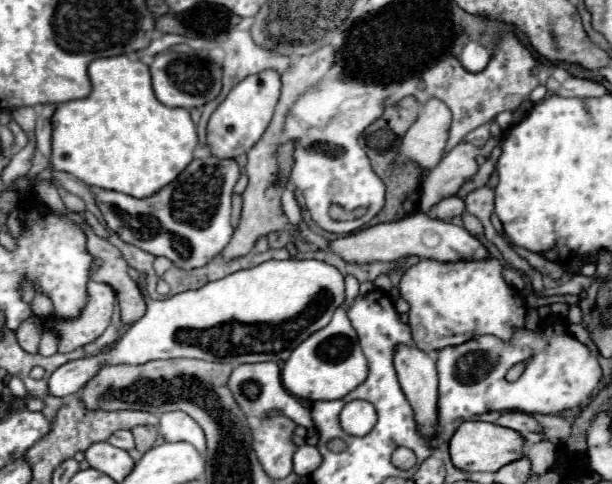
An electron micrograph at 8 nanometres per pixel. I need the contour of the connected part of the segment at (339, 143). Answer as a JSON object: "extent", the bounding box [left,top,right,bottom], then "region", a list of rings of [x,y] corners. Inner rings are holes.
{"extent":[285,76,385,236],"region":[[[339,76],[305,92],[285,120],[285,134],[295,142],[295,166],[289,184],[303,192],[311,218],[327,232],[347,236],[365,226],[385,204],[385,186],[371,170],[369,158],[357,140],[383,114],[383,100],[385,92],[379,84]],[[333,204],[343,206],[347,212],[357,208],[363,212],[353,220],[333,220],[329,216]]]}

